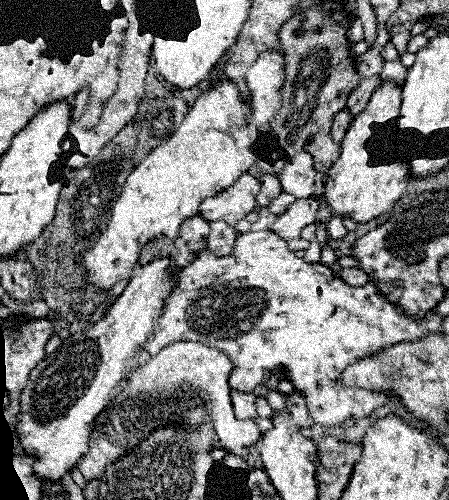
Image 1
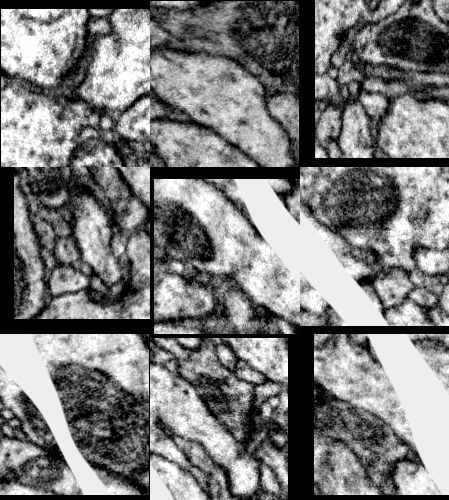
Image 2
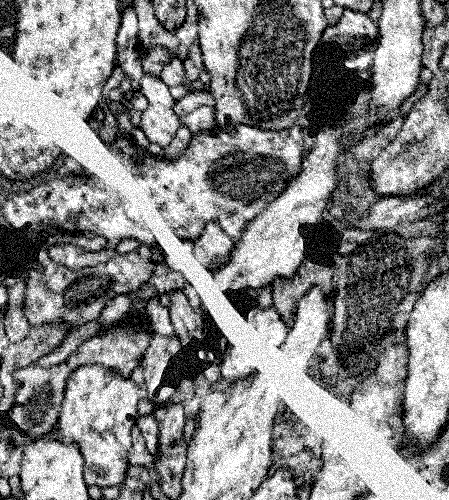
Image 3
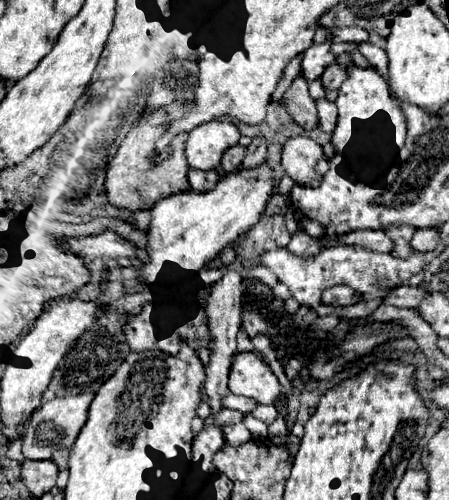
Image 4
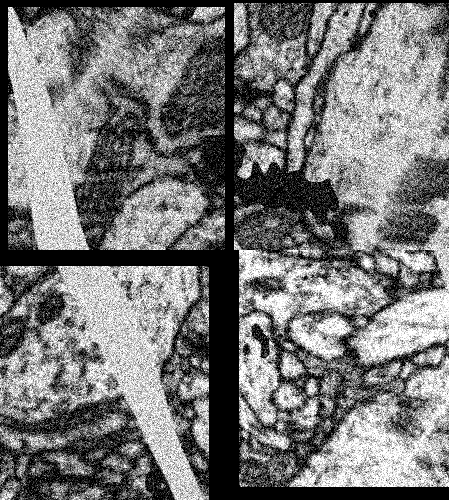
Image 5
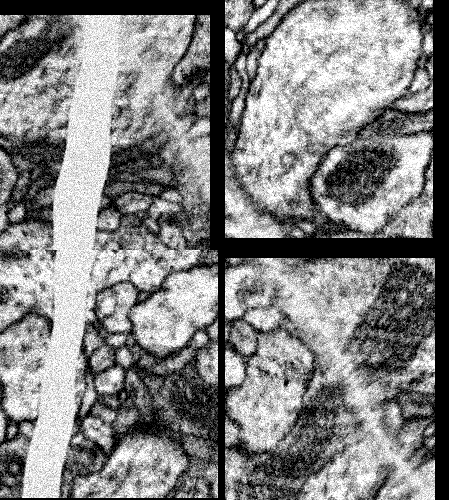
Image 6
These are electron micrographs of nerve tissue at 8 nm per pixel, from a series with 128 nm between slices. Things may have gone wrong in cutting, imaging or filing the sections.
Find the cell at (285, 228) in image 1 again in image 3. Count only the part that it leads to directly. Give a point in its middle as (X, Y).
(216, 244)

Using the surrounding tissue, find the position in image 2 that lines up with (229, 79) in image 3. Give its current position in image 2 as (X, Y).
(32, 275)

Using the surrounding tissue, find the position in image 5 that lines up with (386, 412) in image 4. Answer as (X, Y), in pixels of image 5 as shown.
(34, 355)

